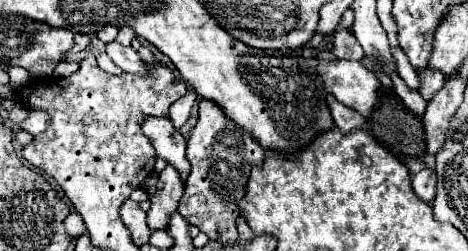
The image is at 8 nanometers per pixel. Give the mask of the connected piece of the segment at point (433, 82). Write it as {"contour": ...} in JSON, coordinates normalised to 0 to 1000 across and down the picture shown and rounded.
{"contour":[[[900,279],[895,287],[895,311],[900,311],[900,351],[895,351],[895,375],[908,390],[908,398],[921,398],[938,359],[942,343],[951,343],[951,303],[934,279]]]}

